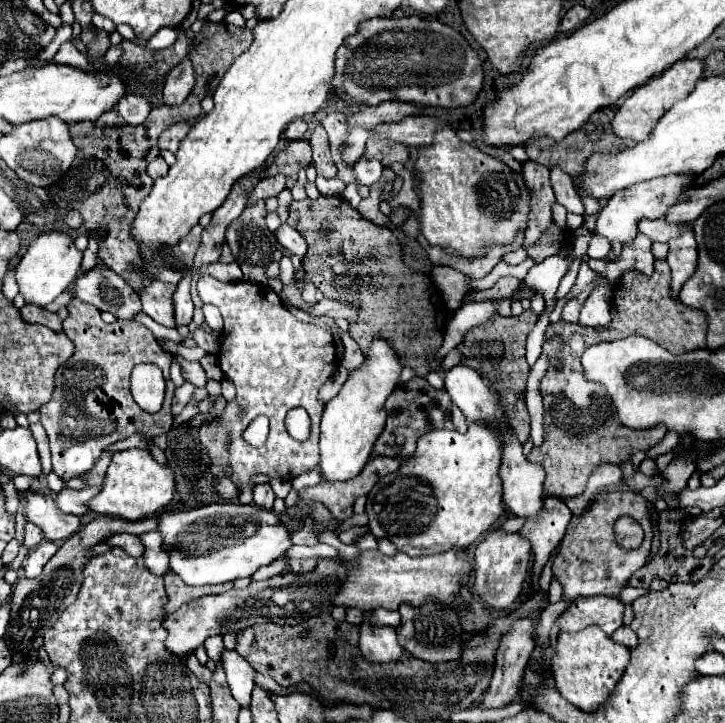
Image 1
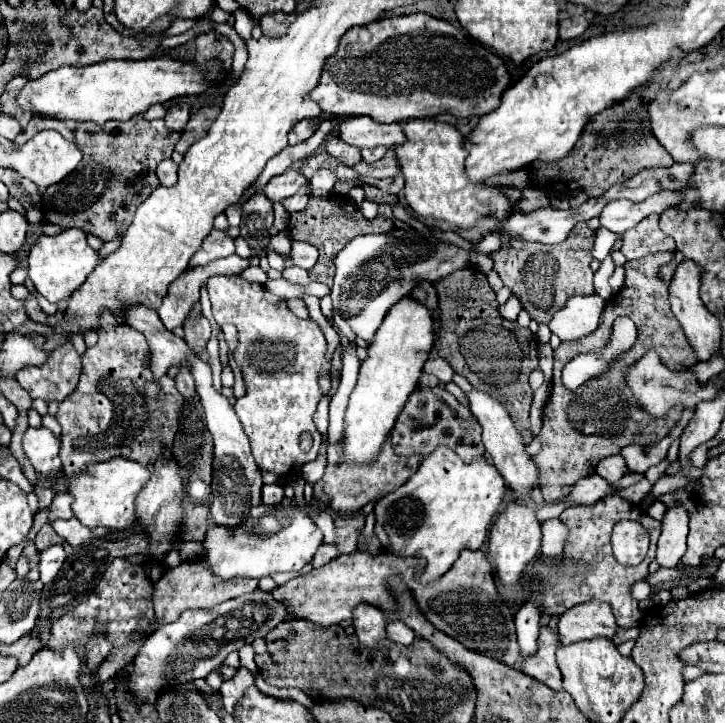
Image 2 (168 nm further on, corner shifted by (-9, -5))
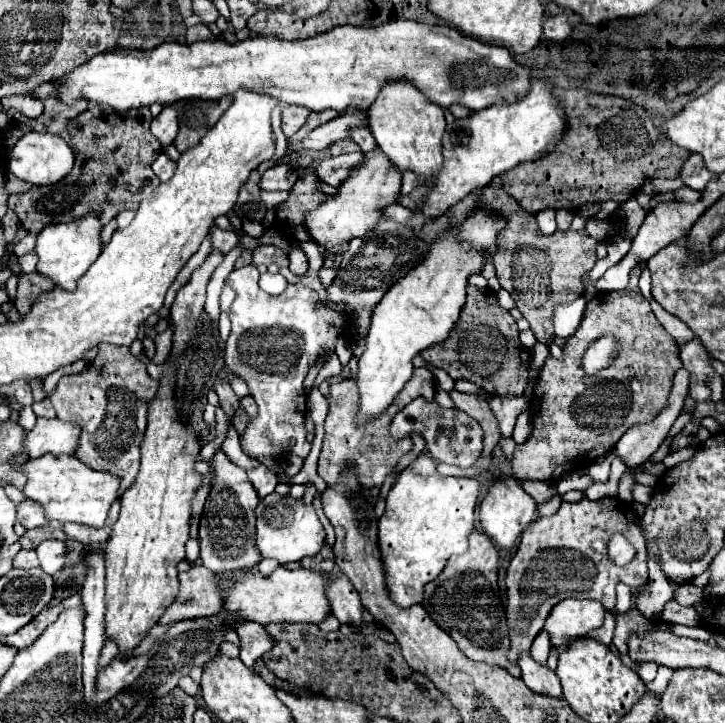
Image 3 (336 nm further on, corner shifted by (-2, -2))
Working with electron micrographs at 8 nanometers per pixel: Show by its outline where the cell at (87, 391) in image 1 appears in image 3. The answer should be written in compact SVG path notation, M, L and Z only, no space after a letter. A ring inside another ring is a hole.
M100 343L96 357L90 361L90 365L82 373L66 375L58 381L58 387L54 389L50 401L52 401L52 405L56 409L56 417L60 421L68 421L68 423L74 423L80 427L78 449L74 455L82 463L90 465L92 469L118 473L118 477L122 477L122 491L124 491L134 483L134 479L138 475L140 443L142 443L146 423L148 423L148 405L156 397L158 389L160 389L160 381L154 381L146 373L146 365L136 361L136 357L130 353L130 347Z

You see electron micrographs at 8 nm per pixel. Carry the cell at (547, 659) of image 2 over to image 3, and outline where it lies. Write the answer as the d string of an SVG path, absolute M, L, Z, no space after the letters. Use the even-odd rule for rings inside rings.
M530 651L526 653L520 653L518 657L518 665L522 669L522 681L530 687L530 689L536 689L538 693L542 695L562 695L562 689L560 689L560 681L558 681L558 675L552 673L548 669L548 665L540 665L538 661L532 659Z

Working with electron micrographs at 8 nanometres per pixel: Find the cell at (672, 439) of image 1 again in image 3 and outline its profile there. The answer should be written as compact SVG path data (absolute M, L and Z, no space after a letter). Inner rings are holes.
M684 367L678 369L678 373L674 375L674 387L670 393L668 407L654 421L650 421L650 425L636 425L634 429L628 429L622 435L622 439L614 447L614 453L630 469L648 461L656 453L656 449L662 445L672 423L682 411L684 399L688 395L688 383L690 383L690 373Z

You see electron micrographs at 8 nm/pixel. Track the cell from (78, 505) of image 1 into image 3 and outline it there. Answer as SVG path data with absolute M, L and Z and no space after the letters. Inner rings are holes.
M26 499L24 503L18 505L16 521L22 523L26 529L34 529L34 527L48 525L48 519L46 519L46 515L44 515L42 505L40 505L38 501L32 501L32 499Z

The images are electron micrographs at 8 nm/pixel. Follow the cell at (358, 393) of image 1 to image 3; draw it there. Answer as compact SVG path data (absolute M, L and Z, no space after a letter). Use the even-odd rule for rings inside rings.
M484 209L472 213L464 221L460 233L440 237L432 245L428 259L418 265L414 273L406 275L406 279L390 287L374 307L370 331L366 335L366 349L358 359L358 373L354 375L360 395L354 415L356 425L366 425L380 417L412 377L414 355L448 337L466 301L468 277L472 273L480 273L482 265L490 259L490 253L494 253L498 229L502 229L500 217Z

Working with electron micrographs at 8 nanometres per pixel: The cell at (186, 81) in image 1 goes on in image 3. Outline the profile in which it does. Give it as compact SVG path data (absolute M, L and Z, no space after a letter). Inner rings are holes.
M164 107L162 113L158 117L154 117L150 131L154 137L158 137L162 147L170 145L174 141L174 137L178 135L178 113L176 113L176 109Z

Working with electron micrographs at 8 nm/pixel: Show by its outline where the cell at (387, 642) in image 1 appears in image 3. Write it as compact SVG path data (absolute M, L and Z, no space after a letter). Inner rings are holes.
M342 571L336 573L338 573L338 581L332 581L328 589L332 615L340 623L346 623L350 627L360 627L364 623L364 605L360 601L360 595Z

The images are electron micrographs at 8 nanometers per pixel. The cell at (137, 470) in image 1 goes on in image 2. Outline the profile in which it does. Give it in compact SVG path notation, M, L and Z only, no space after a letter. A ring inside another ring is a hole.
M113 458L107 462L93 464L85 468L85 472L77 472L75 476L57 474L55 480L63 480L67 484L67 492L73 496L73 516L89 526L107 526L113 530L123 530L135 524L135 498L137 492L145 486L149 480L147 466L141 466L137 462L125 460L125 458Z

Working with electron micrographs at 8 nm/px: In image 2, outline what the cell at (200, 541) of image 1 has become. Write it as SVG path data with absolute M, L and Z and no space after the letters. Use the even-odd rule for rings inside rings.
M261 504L251 510L251 516L239 528L211 528L207 532L203 548L205 562L213 568L213 572L229 580L235 576L263 578L275 572L299 572L305 564L313 560L321 542L321 530L297 504Z

